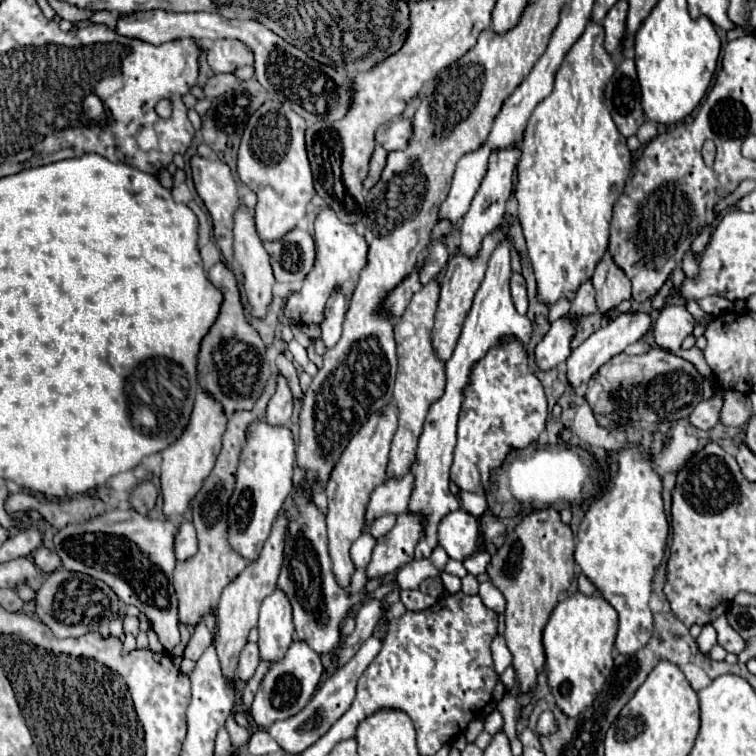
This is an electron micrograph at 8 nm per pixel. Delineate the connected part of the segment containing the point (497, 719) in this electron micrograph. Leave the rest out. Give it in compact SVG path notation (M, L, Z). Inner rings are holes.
M497 709L485 717L484 730L491 735L503 730L502 716Z

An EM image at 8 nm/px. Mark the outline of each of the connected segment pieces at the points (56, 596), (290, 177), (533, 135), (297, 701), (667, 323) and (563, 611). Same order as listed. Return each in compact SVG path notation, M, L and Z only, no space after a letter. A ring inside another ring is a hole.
M68 569L46 575L34 603L36 615L56 637L80 637L90 631L102 631L118 615L118 597L104 581Z
M266 101L248 121L238 149L238 177L256 197L254 225L262 241L280 241L306 215L306 205L314 197L310 163L304 147L304 119L284 109L280 101Z
M588 21L580 39L570 47L562 65L554 77L552 93L540 101L528 121L524 139L520 141L520 159L516 165L516 189L518 221L526 237L528 255L538 281L538 299L542 303L556 303L558 299L574 299L574 291L588 281L596 269L596 261L608 247L608 227L612 219L612 207L624 191L632 155L626 147L626 139L616 129L608 107L604 105L604 89L610 81L616 65L604 49L604 27L600 21Z
M294 641L290 645L288 653L284 655L284 659L276 661L268 669L268 673L264 675L264 679L254 695L250 715L256 721L256 725L262 729L268 729L274 721L288 719L288 717L296 715L298 711L302 711L308 705L308 701L312 699L312 695L320 683L320 675L322 675L320 655L314 649L310 649L304 641Z
M666 305L660 309L658 319L654 321L654 339L656 345L676 353L682 347L682 341L692 335L696 319L686 311L684 305Z
M580 591L568 593L554 607L546 627L544 627L544 651L546 651L546 673L552 687L556 705L576 717L592 705L592 697L600 693L608 673L612 671L614 659L614 637L618 629L616 609L598 595L584 595Z

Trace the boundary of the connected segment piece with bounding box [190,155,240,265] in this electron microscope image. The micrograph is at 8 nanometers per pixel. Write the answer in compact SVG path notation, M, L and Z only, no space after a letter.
M192 157L190 161L192 165L192 179L196 185L196 191L200 195L200 199L204 201L206 209L210 211L210 217L214 221L214 239L216 245L220 247L226 263L232 263L232 227L234 227L234 213L240 209L240 195L236 189L236 181L230 173L230 167L222 161L210 161L210 159L202 159L202 157Z

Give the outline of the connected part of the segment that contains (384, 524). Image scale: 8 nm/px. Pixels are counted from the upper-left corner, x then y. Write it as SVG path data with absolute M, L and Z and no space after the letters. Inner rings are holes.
M384 515L384 517L380 517L380 519L376 519L376 521L372 523L370 533L372 533L374 537L382 537L384 533L388 533L388 531L394 527L394 523L396 523L396 515Z

